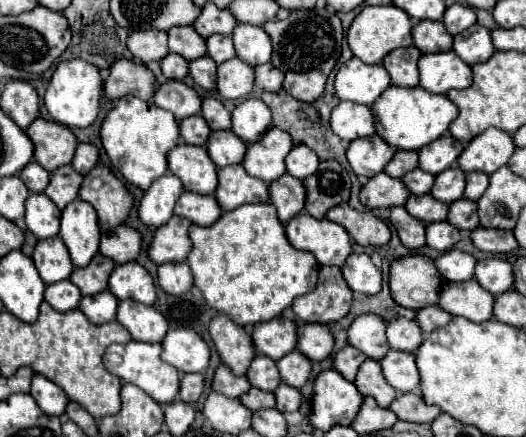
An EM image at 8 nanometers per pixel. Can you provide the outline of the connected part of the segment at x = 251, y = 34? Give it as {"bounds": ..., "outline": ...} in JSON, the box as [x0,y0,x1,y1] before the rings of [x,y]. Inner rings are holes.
{"bounds":[232,24,272,66],"outline":[[[238,24],[236,30],[232,32],[232,40],[234,40],[236,56],[240,56],[246,64],[258,62],[258,64],[252,64],[252,66],[260,66],[260,64],[270,62],[272,40],[262,26]]]}

